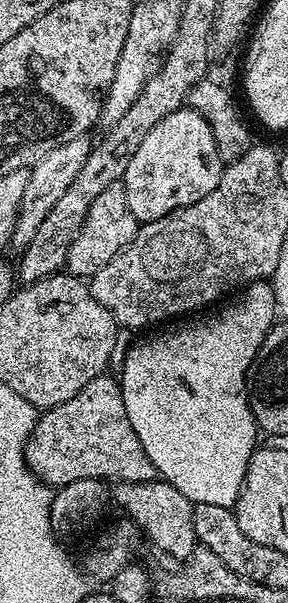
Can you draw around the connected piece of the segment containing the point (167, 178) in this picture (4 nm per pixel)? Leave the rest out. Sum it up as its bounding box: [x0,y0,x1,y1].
[122,107,225,223]

